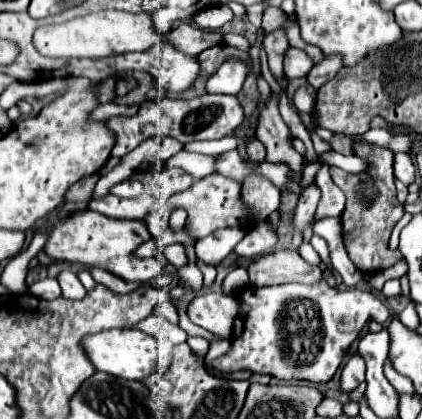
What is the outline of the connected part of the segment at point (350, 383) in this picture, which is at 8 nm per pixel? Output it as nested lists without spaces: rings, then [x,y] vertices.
[[[353,354],[341,374],[341,388],[343,392],[353,392],[361,382],[365,380],[365,360],[361,360],[361,354]]]

